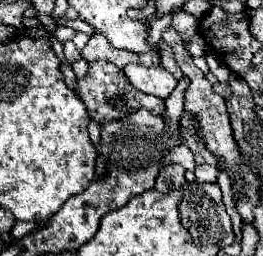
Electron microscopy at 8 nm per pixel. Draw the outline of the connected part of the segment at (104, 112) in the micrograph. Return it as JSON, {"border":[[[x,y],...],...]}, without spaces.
{"border":[[[94,61],[89,64],[89,70],[87,70],[87,76],[79,78],[79,98],[83,100],[83,104],[87,106],[89,114],[93,120],[97,120],[99,124],[103,120],[113,120],[113,118],[123,118],[127,116],[129,112],[133,112],[135,108],[149,108],[151,112],[155,114],[163,114],[165,112],[165,102],[163,100],[157,100],[155,96],[147,96],[139,90],[135,90],[129,80],[123,76],[123,70],[119,70],[115,64],[106,61]]]}

